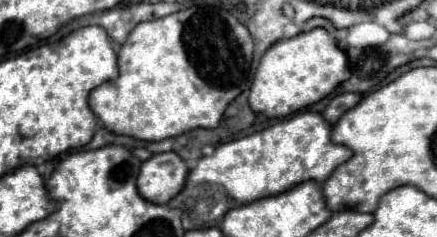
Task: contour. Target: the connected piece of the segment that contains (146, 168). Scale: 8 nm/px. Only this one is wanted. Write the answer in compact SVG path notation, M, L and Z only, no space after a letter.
M159 153L141 163L137 191L143 199L167 205L187 179L187 165L177 153Z

